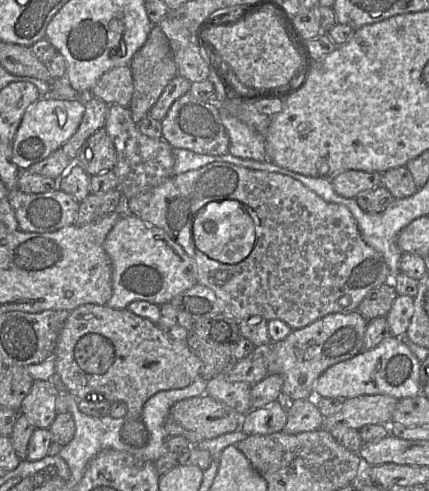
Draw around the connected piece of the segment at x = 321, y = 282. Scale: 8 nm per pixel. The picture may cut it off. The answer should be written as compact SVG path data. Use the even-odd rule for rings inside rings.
M212 162L195 170L174 174L159 186L131 197L129 200L126 200L126 212L139 217L149 224L161 228L168 236L175 240L196 263L197 283L210 288L221 302L222 313L234 318L236 321L246 319L250 316L261 316L267 321L280 319L288 324L293 330L300 329L328 314L357 311L360 303L373 289L391 281L391 271L384 257L363 240L356 220L345 205L326 202L312 190L304 186L300 181L281 173L254 170L229 162ZM224 199L237 200L243 204L246 207L247 212L251 215L255 225L255 245L251 253L243 261L237 264L225 264L209 258L206 254L196 248L193 240L192 228L197 212L209 202L222 201Z

